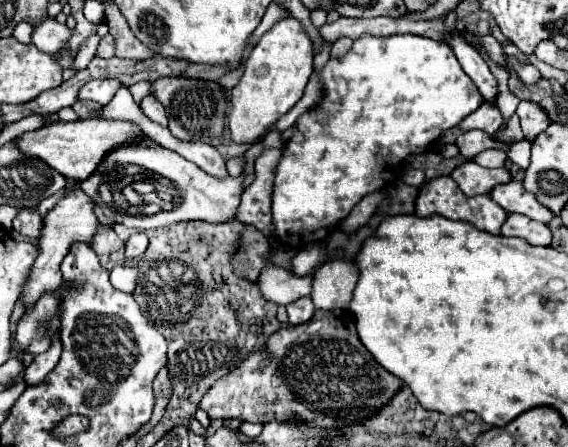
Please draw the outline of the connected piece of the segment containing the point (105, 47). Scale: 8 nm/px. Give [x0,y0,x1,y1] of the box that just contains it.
[97,35,115,59]

